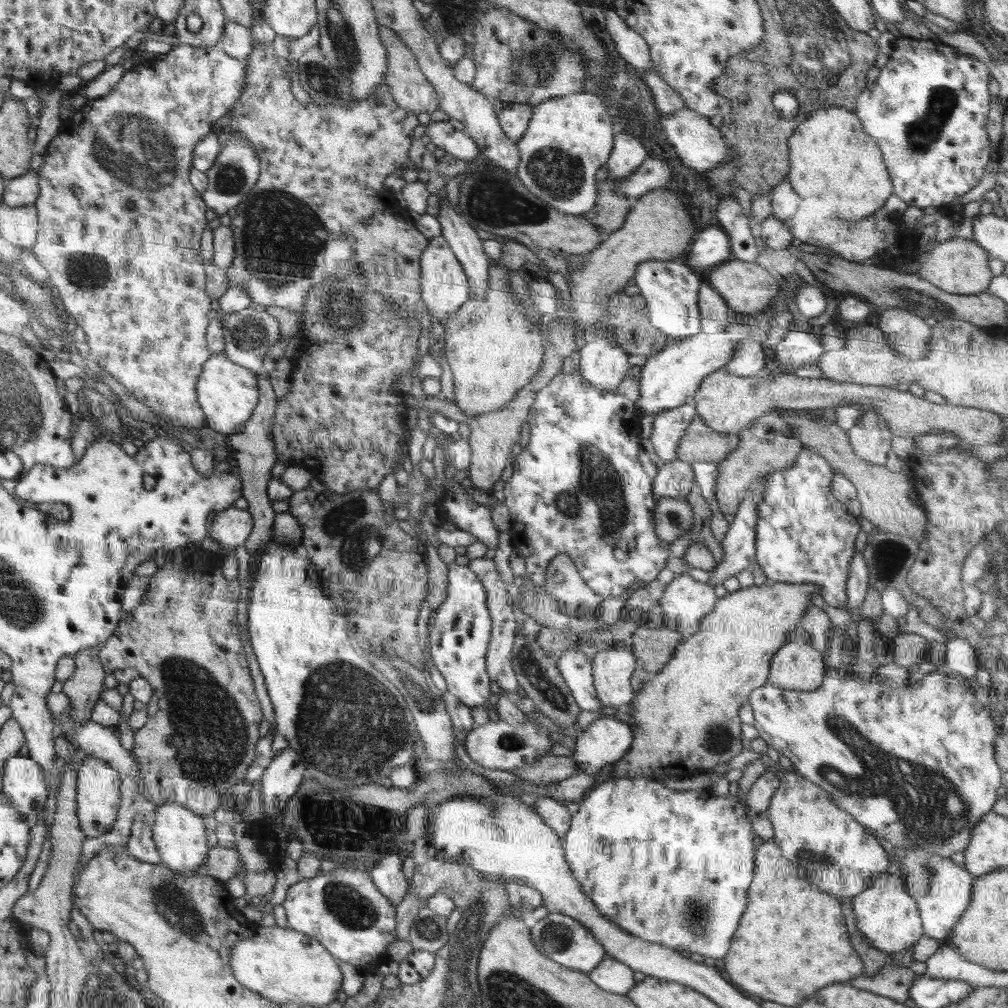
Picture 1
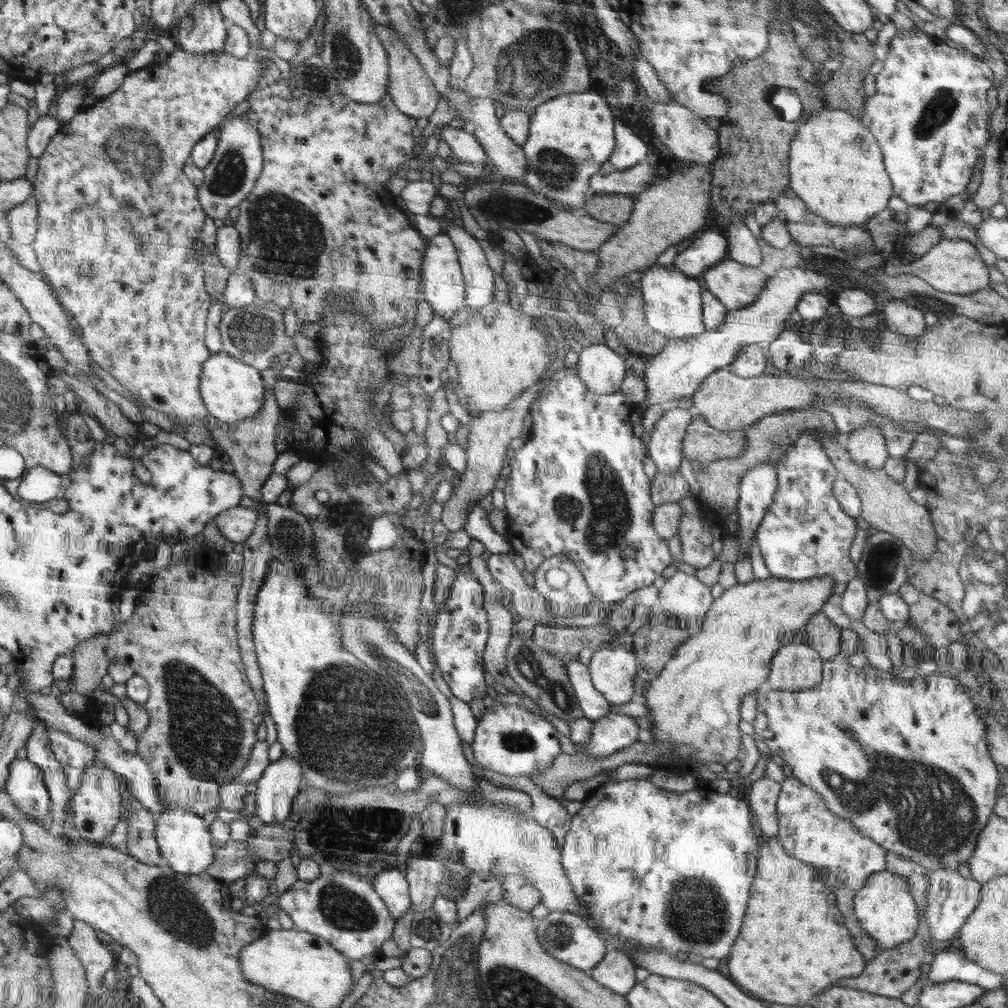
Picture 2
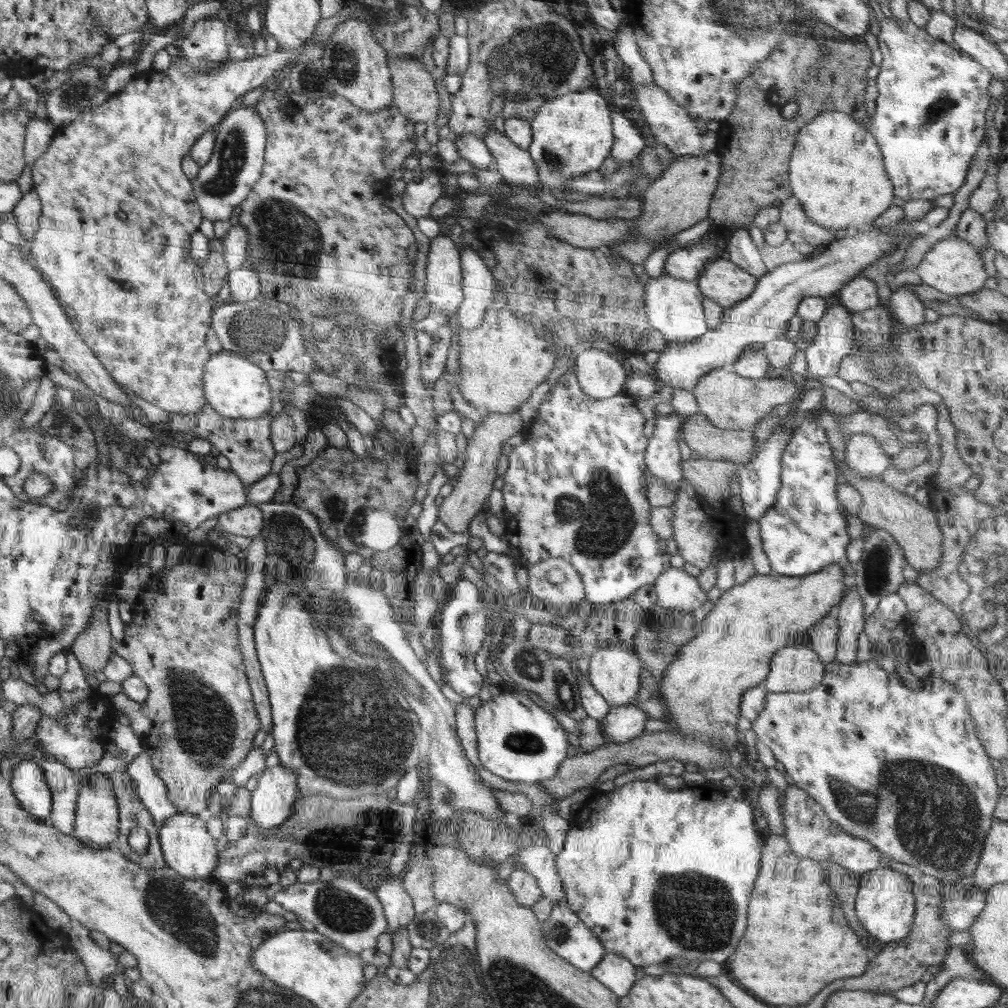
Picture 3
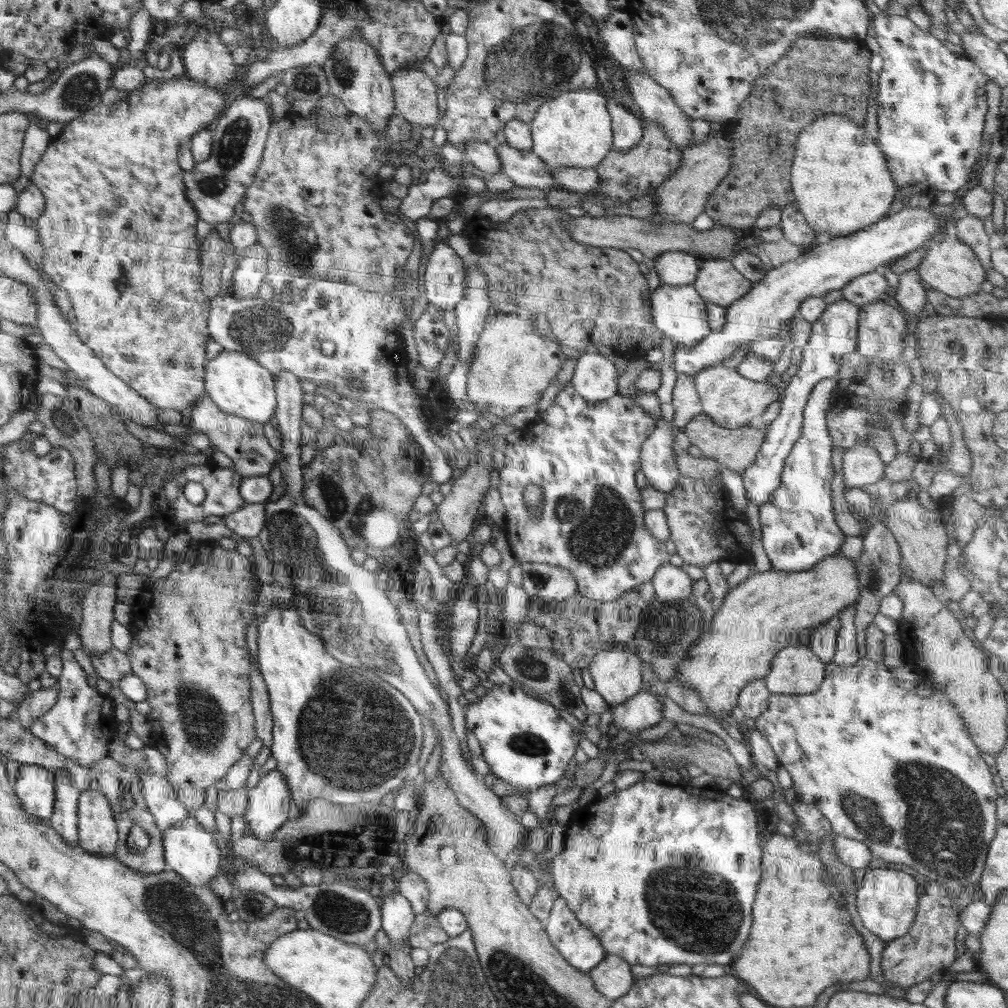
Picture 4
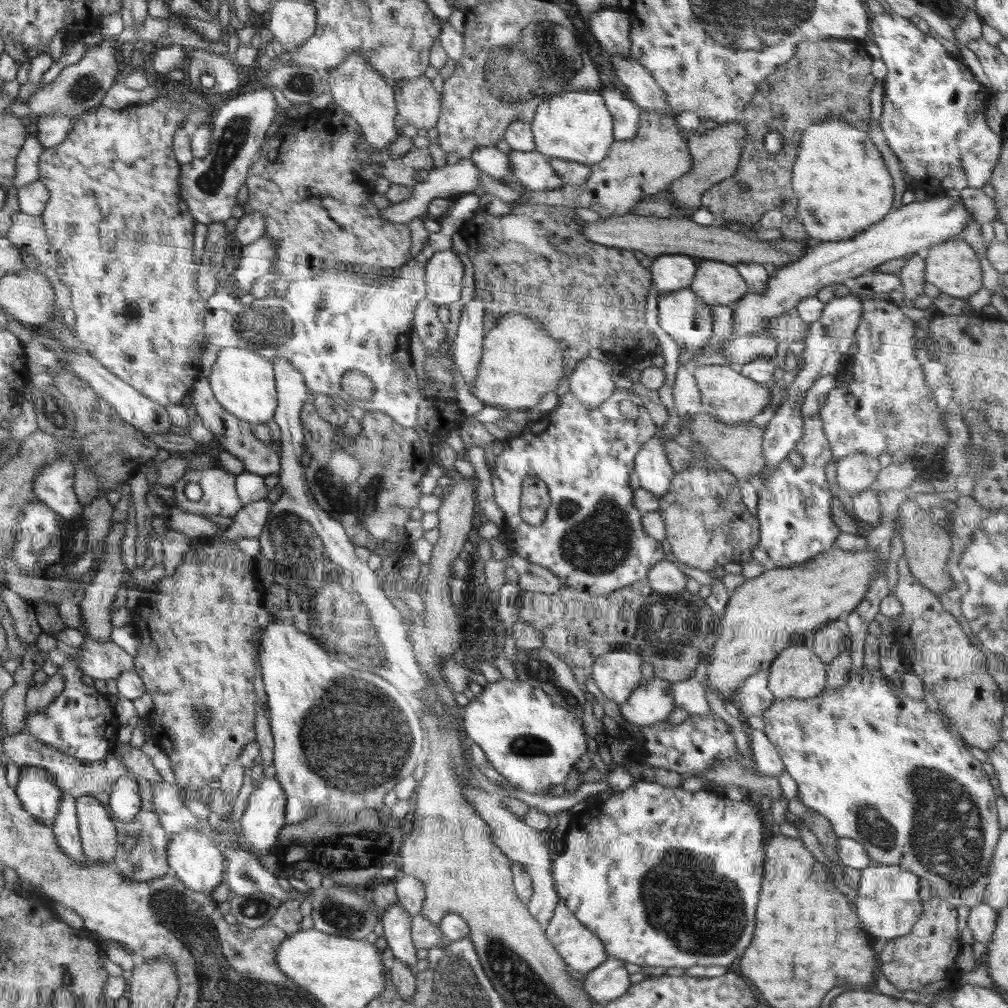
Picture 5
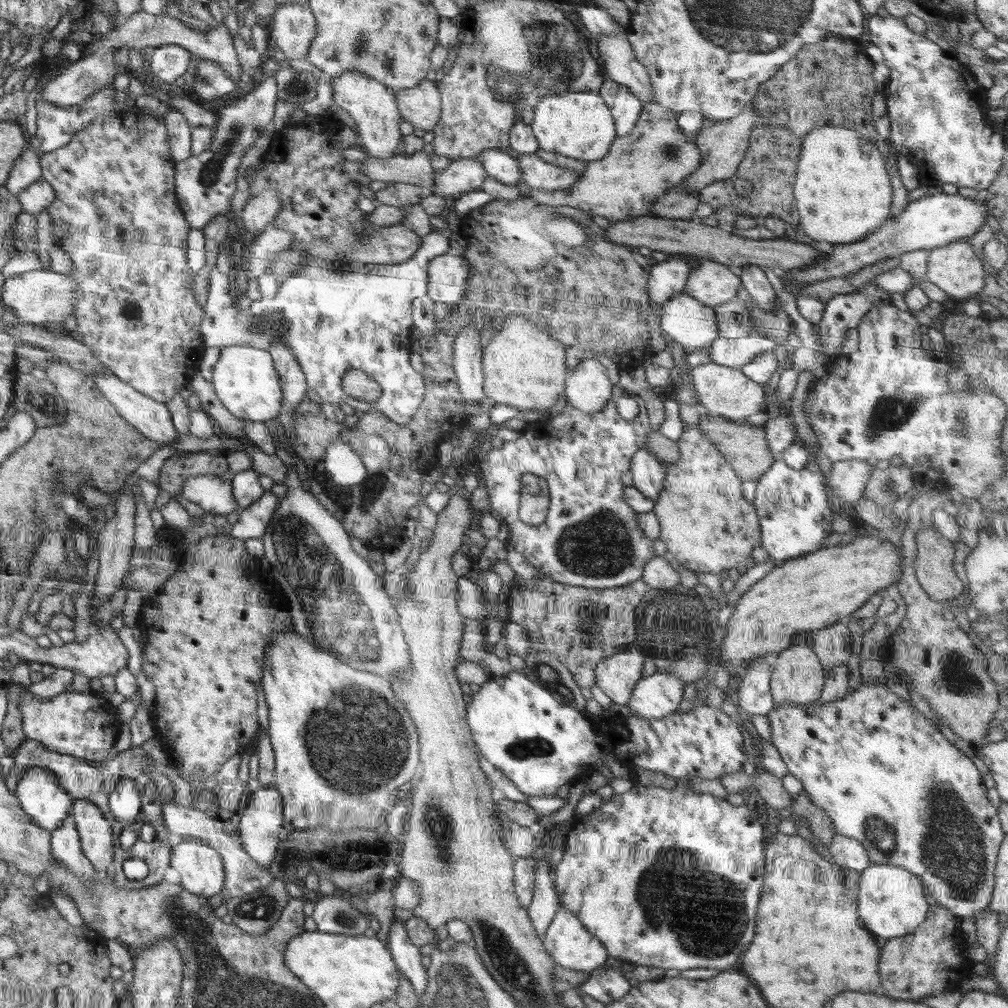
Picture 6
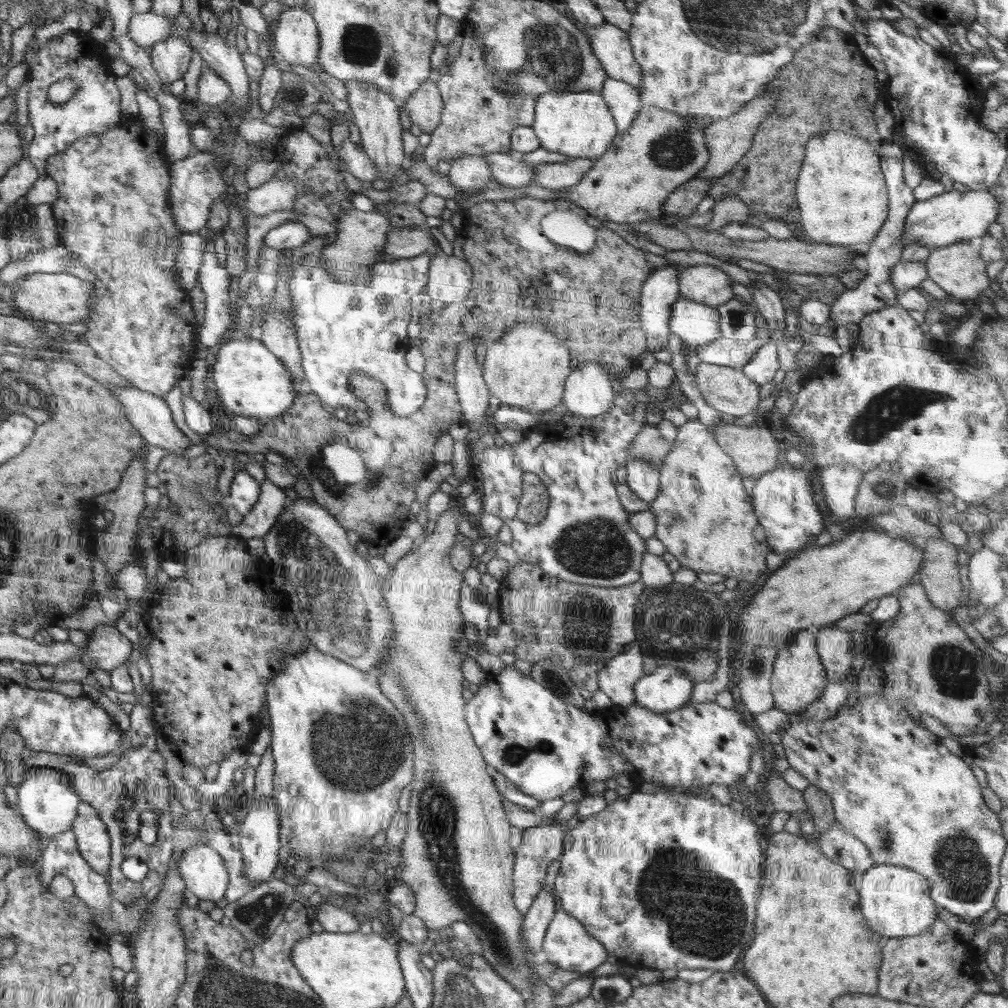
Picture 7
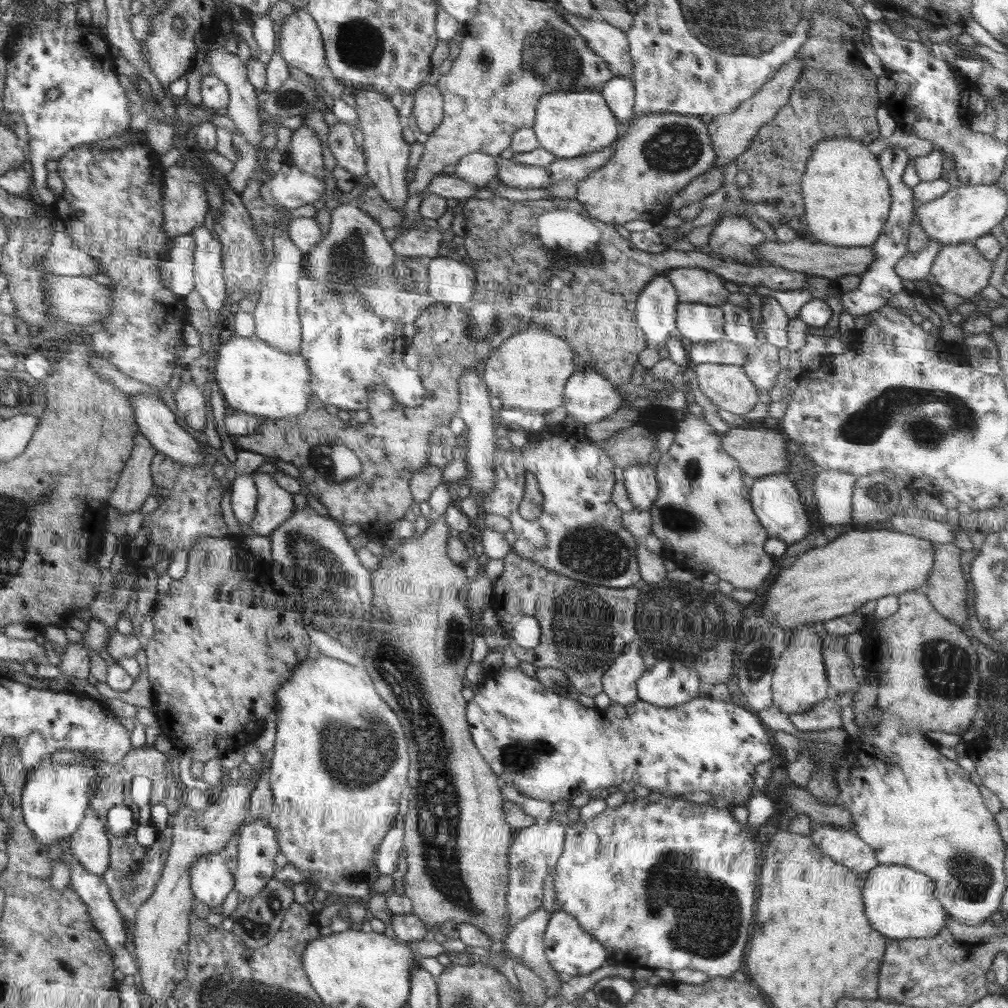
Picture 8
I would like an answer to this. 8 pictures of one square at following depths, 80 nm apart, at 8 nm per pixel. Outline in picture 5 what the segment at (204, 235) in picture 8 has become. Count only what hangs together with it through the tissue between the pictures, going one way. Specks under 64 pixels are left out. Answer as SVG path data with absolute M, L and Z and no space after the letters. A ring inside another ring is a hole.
M473 191L473 193L464 193L462 197L456 199L450 216L439 219L440 230L429 234L428 242L424 244L422 251L413 256L414 261L408 260L394 279L370 281L360 275L350 275L348 272L322 271L312 279L290 281L281 285L277 294L259 300L254 308L244 306L239 294L226 291L218 282L215 294L207 300L205 329L210 344L221 349L241 348L258 351L272 363L275 356L282 356L301 372L306 385L310 390L314 390L314 394L325 394L329 397L338 394L348 405L363 408L368 413L380 411L391 416L400 426L417 428L419 402L424 398L424 392L418 384L416 371L412 369L409 350L414 310L426 294L424 281L426 264L436 252L452 248L452 236L458 233L460 226L474 215L480 204L480 197L480 191ZM352 370L359 370L371 379L374 393L370 398L361 401L348 393L343 393L341 382Z

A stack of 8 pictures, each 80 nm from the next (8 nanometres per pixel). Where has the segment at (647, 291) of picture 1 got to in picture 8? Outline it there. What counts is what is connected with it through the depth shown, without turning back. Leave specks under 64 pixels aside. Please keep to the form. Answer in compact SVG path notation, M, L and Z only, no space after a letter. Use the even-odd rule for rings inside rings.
M702 303L679 304L675 327L685 343L711 343L726 339L724 313L720 306Z

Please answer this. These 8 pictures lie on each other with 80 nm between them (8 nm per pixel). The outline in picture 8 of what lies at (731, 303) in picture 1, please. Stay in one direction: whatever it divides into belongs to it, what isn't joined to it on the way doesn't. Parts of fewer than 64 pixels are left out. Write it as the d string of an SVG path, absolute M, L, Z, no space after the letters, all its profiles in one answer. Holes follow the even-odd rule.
M698 268L672 269L665 274L672 282L679 304L702 303L722 306L728 298L725 281L708 270Z

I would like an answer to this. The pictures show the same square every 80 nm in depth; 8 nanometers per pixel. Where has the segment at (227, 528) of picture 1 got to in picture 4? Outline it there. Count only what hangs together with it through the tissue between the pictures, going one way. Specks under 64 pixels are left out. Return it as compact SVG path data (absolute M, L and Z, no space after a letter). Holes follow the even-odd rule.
M265 503L244 504L238 510L221 516L222 523L242 538L257 537L265 529Z

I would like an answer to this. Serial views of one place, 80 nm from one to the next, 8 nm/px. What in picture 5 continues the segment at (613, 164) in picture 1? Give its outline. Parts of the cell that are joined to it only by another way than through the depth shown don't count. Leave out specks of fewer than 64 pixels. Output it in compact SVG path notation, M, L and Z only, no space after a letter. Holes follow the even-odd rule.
M602 88L600 94L613 118L613 139L632 138L639 127L641 108L620 89Z

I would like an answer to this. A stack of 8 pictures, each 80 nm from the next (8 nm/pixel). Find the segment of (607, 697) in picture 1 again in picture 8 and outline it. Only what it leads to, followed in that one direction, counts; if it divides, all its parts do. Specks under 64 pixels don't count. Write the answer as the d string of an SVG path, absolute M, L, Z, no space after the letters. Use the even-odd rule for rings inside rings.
M638 641L628 643L625 648L601 678L604 694L620 705L629 705L639 699L636 683L646 672Z

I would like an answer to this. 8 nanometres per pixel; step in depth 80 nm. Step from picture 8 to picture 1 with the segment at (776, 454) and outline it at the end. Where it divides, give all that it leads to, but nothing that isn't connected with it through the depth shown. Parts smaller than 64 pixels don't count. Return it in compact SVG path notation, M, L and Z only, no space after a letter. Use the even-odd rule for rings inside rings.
M696 415L680 439L677 458L684 462L720 462L737 449L738 433L726 434L712 430Z

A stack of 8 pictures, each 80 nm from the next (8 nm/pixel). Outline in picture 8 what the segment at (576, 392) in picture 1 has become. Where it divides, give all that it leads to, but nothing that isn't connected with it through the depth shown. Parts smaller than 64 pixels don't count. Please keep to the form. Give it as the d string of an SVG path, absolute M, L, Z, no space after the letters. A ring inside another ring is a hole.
M529 440L521 449L496 449L493 454L493 489L480 498L482 511L499 514L510 521L511 531L516 535L512 549L520 557L535 562L556 574L585 584L626 588L641 582L637 559L635 536L622 526L623 512L613 503L614 461L600 442L590 444L538 444ZM525 472L532 472L537 478L544 501L542 514L529 522L517 513L518 503L522 500Z

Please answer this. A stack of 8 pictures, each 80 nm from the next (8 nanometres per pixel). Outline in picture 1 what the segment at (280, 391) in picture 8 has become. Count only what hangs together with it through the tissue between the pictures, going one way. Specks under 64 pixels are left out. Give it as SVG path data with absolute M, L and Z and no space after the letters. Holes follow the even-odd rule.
M223 352L206 361L206 374L198 384L198 394L202 394L202 410L210 414L206 426L222 434L236 434L250 417L260 402L260 380L257 373L249 367L240 366Z

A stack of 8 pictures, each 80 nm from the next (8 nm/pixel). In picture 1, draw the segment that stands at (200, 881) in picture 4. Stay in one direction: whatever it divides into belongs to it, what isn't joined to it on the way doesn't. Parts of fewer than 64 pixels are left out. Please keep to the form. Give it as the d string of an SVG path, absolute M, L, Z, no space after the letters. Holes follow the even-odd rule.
M168 802L168 804L156 807L152 816L154 817L151 826L152 838L166 867L180 873L200 869L209 858L206 830L202 824L203 816L197 815L176 802Z

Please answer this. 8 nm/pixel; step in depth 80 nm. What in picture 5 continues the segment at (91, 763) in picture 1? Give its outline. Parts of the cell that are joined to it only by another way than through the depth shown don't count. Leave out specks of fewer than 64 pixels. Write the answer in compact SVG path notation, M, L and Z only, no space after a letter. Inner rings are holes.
M94 796L76 800L81 847L88 860L96 864L112 863L116 854L116 828L106 808Z

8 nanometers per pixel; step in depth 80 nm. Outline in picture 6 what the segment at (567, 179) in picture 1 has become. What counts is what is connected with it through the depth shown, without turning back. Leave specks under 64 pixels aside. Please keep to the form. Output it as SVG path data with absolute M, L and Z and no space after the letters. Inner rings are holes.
M567 92L542 97L529 124L539 148L585 163L604 158L617 137L611 110L596 92Z

